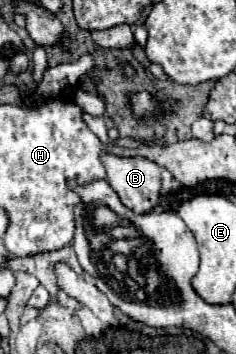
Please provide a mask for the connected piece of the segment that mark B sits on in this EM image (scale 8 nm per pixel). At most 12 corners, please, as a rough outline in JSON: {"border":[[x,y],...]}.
{"border":[[101,154],[107,182],[127,208],[157,206],[161,170],[141,156]]}

